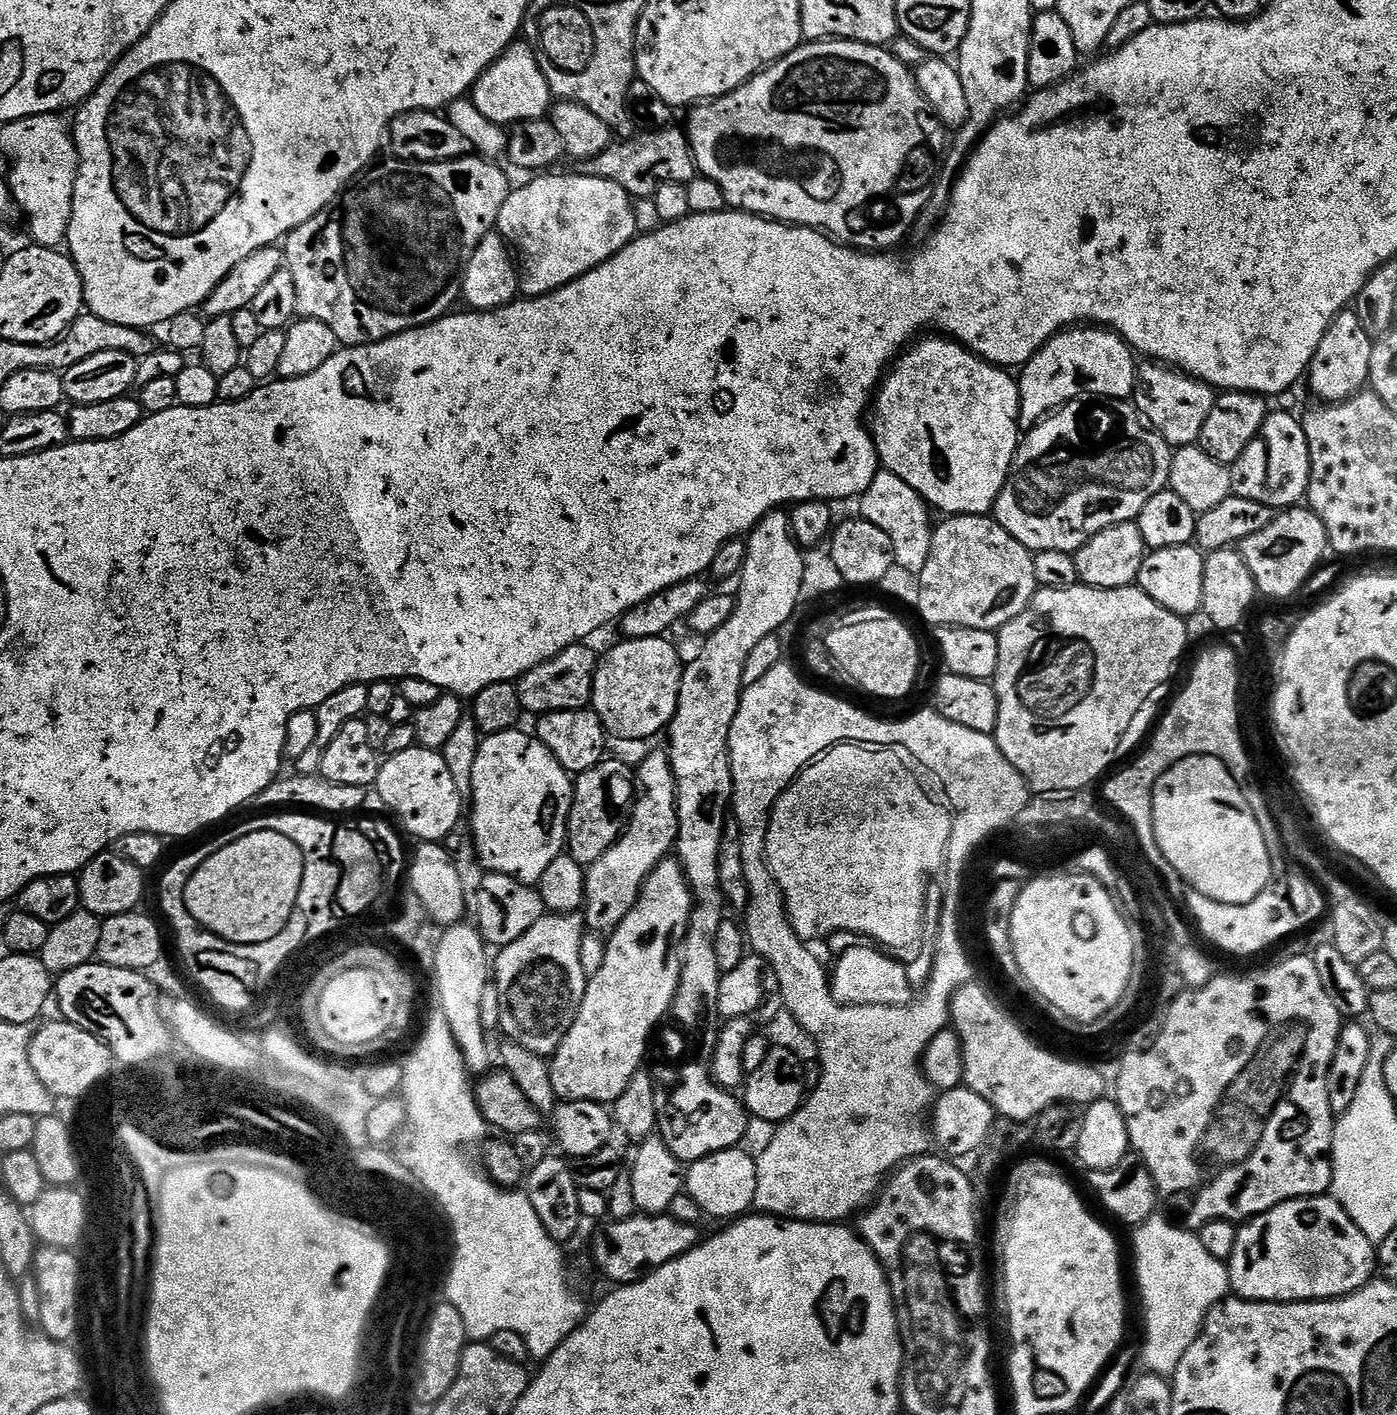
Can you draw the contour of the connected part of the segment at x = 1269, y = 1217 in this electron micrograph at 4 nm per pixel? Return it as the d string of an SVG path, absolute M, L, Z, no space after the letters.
M1331 1195L1303 1196L1300 1200L1287 1200L1270 1211L1254 1216L1251 1220L1239 1225L1240 1233L1238 1242L1234 1242L1234 1254L1228 1259L1228 1283L1231 1291L1242 1300L1259 1300L1266 1304L1295 1304L1297 1300L1335 1300L1337 1296L1348 1296L1351 1292L1357 1292L1363 1284L1373 1279L1378 1268L1378 1252L1371 1240L1358 1230L1358 1226L1346 1214L1346 1210Z

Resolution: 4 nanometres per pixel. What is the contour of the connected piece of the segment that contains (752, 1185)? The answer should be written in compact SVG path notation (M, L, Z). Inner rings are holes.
M740 1146L727 1148L687 1165L686 1194L702 1206L705 1217L728 1222L745 1215L753 1207L754 1194L758 1190L756 1156L742 1149Z

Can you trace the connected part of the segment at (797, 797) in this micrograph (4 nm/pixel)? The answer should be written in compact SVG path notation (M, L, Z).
M856 742L835 744L803 768L792 785L776 800L766 834L767 850L776 876L780 876L784 892L788 892L788 904L792 904L792 918L796 920L799 935L814 941L816 932L828 932L828 928L856 928L856 932L872 932L872 936L878 936L880 940L897 947L916 939L916 932L920 932L920 896L924 896L924 872L932 872L932 868L940 864L940 856L950 856L950 849L945 846L944 840L950 840L954 816L943 803L935 804L924 793L903 759L905 757L892 748L871 748Z

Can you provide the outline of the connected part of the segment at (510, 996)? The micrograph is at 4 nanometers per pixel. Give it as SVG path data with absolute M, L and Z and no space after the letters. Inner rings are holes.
M579 911L565 912L563 914L545 914L541 920L534 922L534 926L530 926L530 930L526 930L526 934L522 934L522 938L518 938L518 942L510 942L505 948L499 949L494 956L494 981L498 990L498 1006L500 1007L500 1027L501 1033L505 1032L507 1039L518 1046L526 1046L526 1050L530 1050L534 1054L545 1058L551 1057L552 1053L558 1050L558 1046L562 1042L562 1038L566 1038L566 1034L570 1030L570 1026L574 1022L574 1018L578 1014L578 1010L582 1006L582 998L584 991L588 985L589 977L585 976L582 970L582 958L580 957L580 947L582 946L582 938L586 934L586 925L584 917Z

